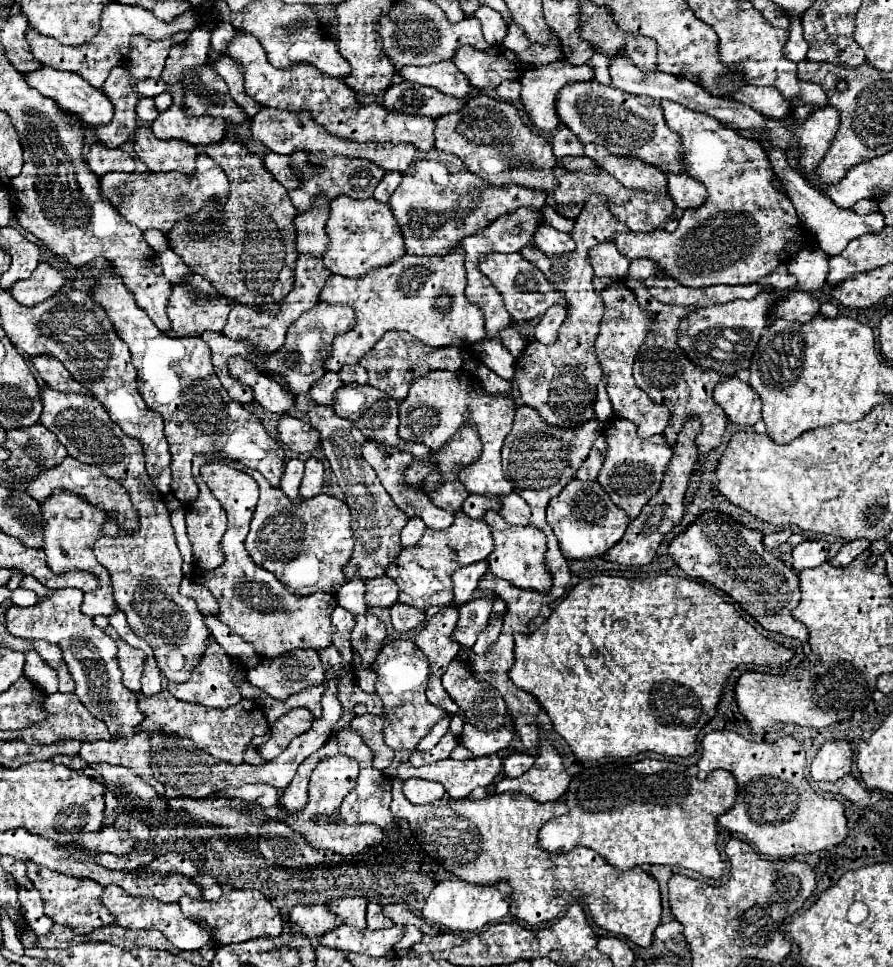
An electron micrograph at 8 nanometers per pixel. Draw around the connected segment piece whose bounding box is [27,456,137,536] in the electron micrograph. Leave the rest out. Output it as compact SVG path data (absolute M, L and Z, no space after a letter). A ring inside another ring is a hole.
M67 456L61 464L41 472L29 486L27 486L27 494L31 498L37 498L39 502L43 502L49 494L53 494L53 490L57 488L65 488L65 490L73 490L77 492L79 496L83 496L85 500L89 500L91 504L97 504L101 506L105 512L107 512L107 524L103 528L103 536L115 536L117 530L119 530L119 524L127 530L137 530L137 514L133 512L133 506L131 506L131 500L129 500L129 494L127 490L117 484L113 478L105 476L101 472L101 468L97 464L83 464L71 456Z

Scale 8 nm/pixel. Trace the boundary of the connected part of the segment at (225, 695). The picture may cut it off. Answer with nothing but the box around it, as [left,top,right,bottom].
[167,638,245,708]

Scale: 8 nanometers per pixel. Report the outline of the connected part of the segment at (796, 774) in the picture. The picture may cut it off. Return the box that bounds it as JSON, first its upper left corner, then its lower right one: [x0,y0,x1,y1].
[697,730,847,858]

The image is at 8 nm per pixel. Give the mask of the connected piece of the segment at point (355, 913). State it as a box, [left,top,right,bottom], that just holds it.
[329,898,365,930]

